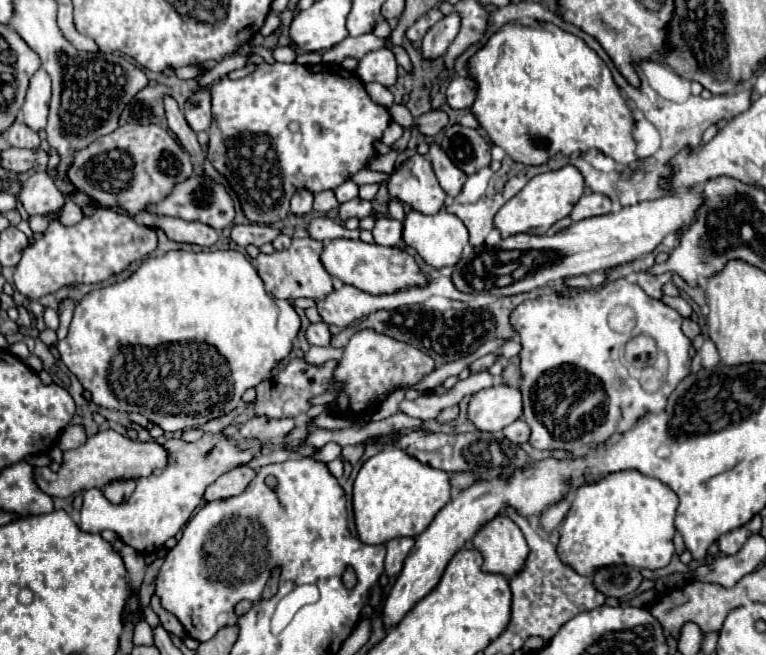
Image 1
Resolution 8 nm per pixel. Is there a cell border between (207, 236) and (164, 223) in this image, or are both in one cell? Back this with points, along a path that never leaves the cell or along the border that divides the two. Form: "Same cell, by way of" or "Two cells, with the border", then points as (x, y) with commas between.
Same cell, by way of (186, 232)

